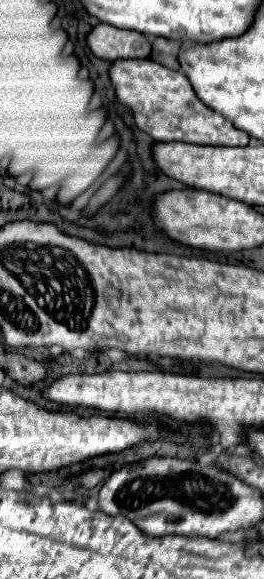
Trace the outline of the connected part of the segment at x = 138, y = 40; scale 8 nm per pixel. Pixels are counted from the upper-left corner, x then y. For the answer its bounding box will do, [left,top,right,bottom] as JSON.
[86,24,150,60]

